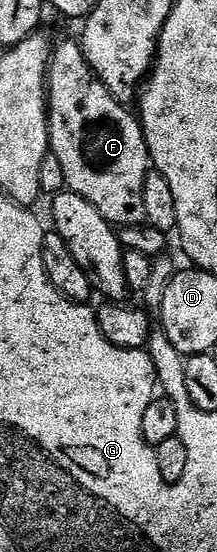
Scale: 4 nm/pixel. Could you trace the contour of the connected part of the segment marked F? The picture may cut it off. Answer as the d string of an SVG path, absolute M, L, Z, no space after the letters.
M77 41L62 42L53 49L50 58L50 69L48 71L48 113L50 116L50 149L52 156L60 160L60 168L64 168L66 184L69 193L78 194L84 200L88 200L98 209L100 216L104 216L110 221L111 226L121 228L124 226L140 226L146 222L146 209L144 208L144 186L146 184L146 175L151 173L152 163L150 161L150 149L146 146L146 137L142 131L141 121L129 114L127 107L119 102L111 90L102 82L100 78L94 75L94 70L88 64L84 56L81 45Z

